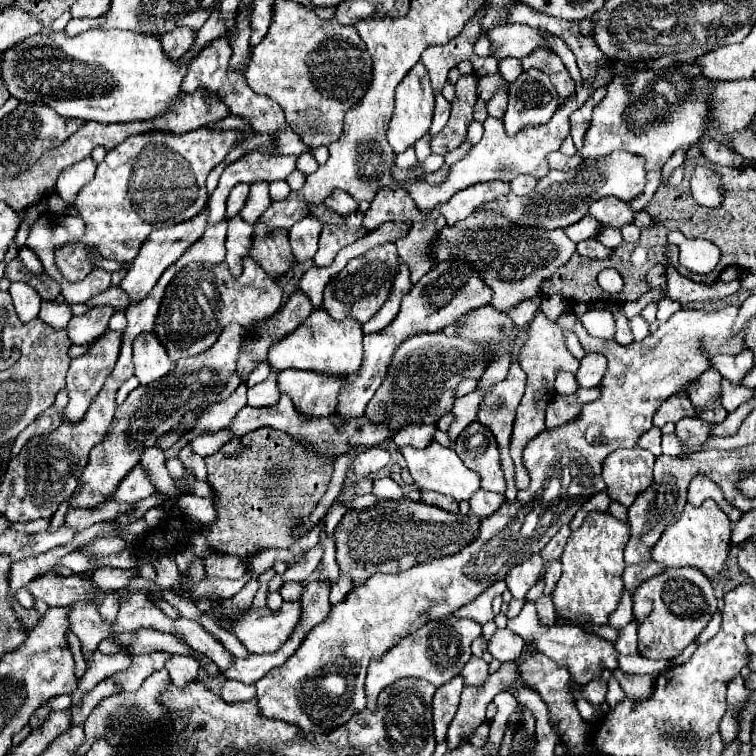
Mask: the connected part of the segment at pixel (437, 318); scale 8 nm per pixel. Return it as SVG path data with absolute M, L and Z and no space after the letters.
M443 262L443 264L437 264L437 266L435 266L431 272L427 272L417 284L413 284L411 292L409 292L409 294L405 296L405 300L401 302L399 314L395 316L395 320L393 320L387 328L383 328L381 332L365 334L365 336L363 336L363 350L365 350L365 354L363 354L363 364L361 364L357 376L353 376L353 378L349 380L349 384L345 384L345 388L339 392L337 412L339 412L341 416L345 416L345 418L349 418L349 416L361 416L361 414L365 412L365 406L369 404L369 400L373 398L375 390L381 386L381 382L383 382L385 376L387 376L387 368L389 368L389 364L391 364L393 352L397 350L397 344L403 344L409 336L415 336L417 332L441 332L441 330L445 330L449 324L457 322L463 314L467 314L467 312L471 312L471 310L475 310L475 308L479 308L479 306L489 304L491 296L493 296L493 292L483 284L483 280L481 280L477 274L473 274L473 270L471 270L469 266L465 266L465 264L461 264L461 262Z

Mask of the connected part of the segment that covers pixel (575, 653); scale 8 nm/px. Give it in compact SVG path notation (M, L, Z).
M525 602L518 616L508 620L507 628L521 636L527 644L535 646L545 656L549 656L553 662L561 664L563 668L569 668L577 684L587 684L589 680L599 678L603 670L617 668L617 650L611 642L595 636L593 632L581 632L581 628L575 624L553 624L553 626L541 624L533 602Z

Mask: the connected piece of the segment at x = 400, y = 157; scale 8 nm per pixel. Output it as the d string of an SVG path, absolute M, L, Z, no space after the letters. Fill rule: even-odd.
M409 147L405 152L397 154L395 164L402 170L413 170L417 167L418 162L415 155L414 147Z

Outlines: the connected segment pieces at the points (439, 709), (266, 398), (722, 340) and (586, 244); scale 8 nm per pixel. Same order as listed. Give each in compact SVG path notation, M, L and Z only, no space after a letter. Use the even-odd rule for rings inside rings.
M461 678L449 680L449 684L443 684L437 688L433 696L433 728L435 728L435 740L445 740L447 726L453 720L453 714L459 706L461 696Z
M271 372L265 382L249 388L247 404L251 404L251 406L269 406L269 404L275 404L279 396L281 396L281 392L277 390L275 372Z
M723 306L719 310L695 310L695 308L681 308L675 312L663 326L657 328L653 336L647 336L641 342L621 346L615 340L597 340L587 336L585 328L581 324L575 326L575 334L579 336L581 346L585 352L599 352L607 356L609 366L601 380L601 398L587 404L581 414L557 428L549 434L549 430L535 436L525 452L523 462L531 476L531 486L527 490L521 490L515 498L515 502L505 502L493 516L481 520L481 532L475 542L469 544L469 548L463 548L461 552L453 556L445 556L443 560L431 560L425 564L417 564L411 570L399 572L399 574L375 574L365 584L353 586L351 592L345 596L343 602L335 604L331 608L331 614L325 622L317 624L309 632L309 636L303 640L299 650L279 668L273 668L265 678L255 682L257 686L257 702L259 712L265 718L271 720L285 720L289 724L295 724L305 734L325 734L333 728L339 728L345 724L357 710L365 708L365 690L363 680L367 672L369 658L383 656L393 644L397 644L401 638L413 634L417 628L427 624L429 620L443 620L445 616L453 614L461 606L475 600L481 592L485 592L491 584L505 579L505 574L527 560L531 554L545 548L545 544L555 536L555 532L571 522L575 512L597 492L605 490L605 482L601 478L601 466L605 458L619 450L619 448L637 448L639 438L653 426L653 412L673 396L673 392L687 392L691 384L709 368L711 356L717 354L737 354L747 350L745 344L745 328L741 332L733 330L733 322L737 320L739 306ZM331 676L335 682L343 682L343 694L335 694L335 688L325 678Z
M588 239L577 244L577 251L584 256L590 258L605 259L609 258L613 253L613 249L609 249L602 245L596 239Z

